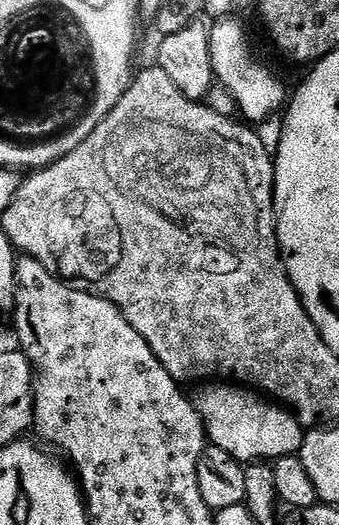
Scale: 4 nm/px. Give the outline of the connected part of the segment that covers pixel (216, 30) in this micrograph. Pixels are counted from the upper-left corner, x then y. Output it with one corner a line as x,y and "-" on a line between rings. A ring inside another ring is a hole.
221,18
209,29
213,75
216,83
222,84
235,98
238,113
242,117
245,115
246,121
260,122
282,111
287,100
287,92
285,96
284,82
276,80
272,70
264,68
249,53
249,48
245,45
245,28
239,21
237,18

